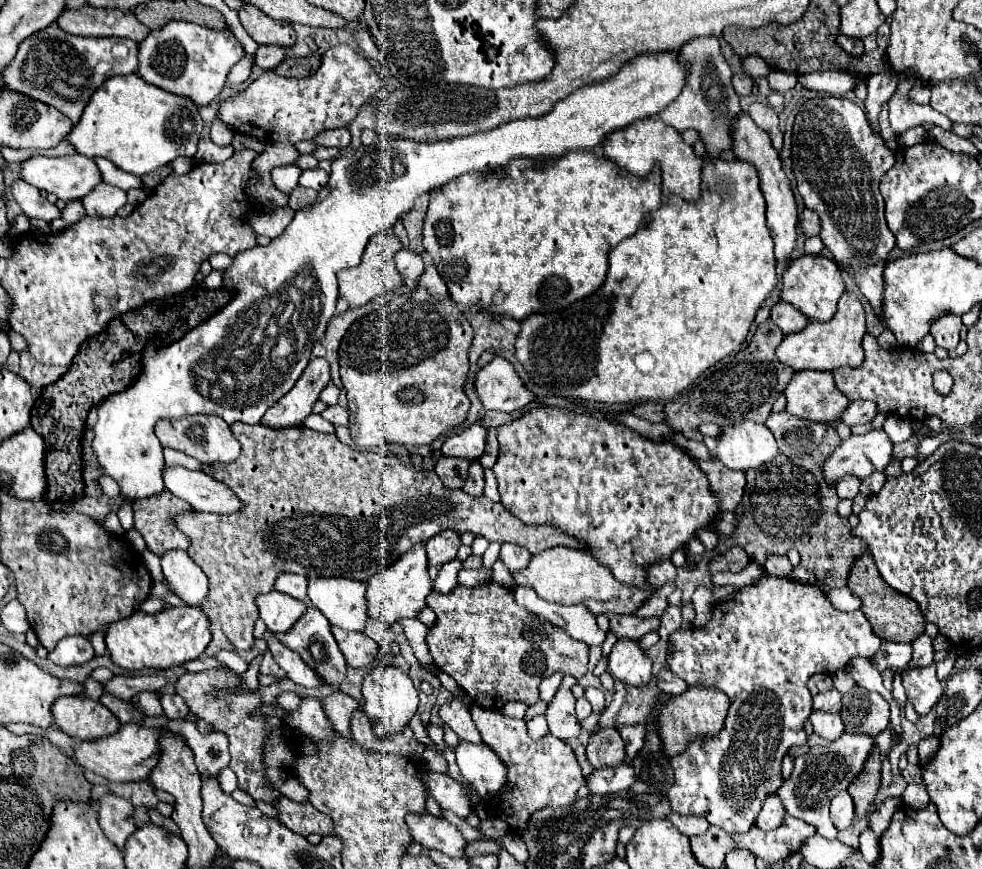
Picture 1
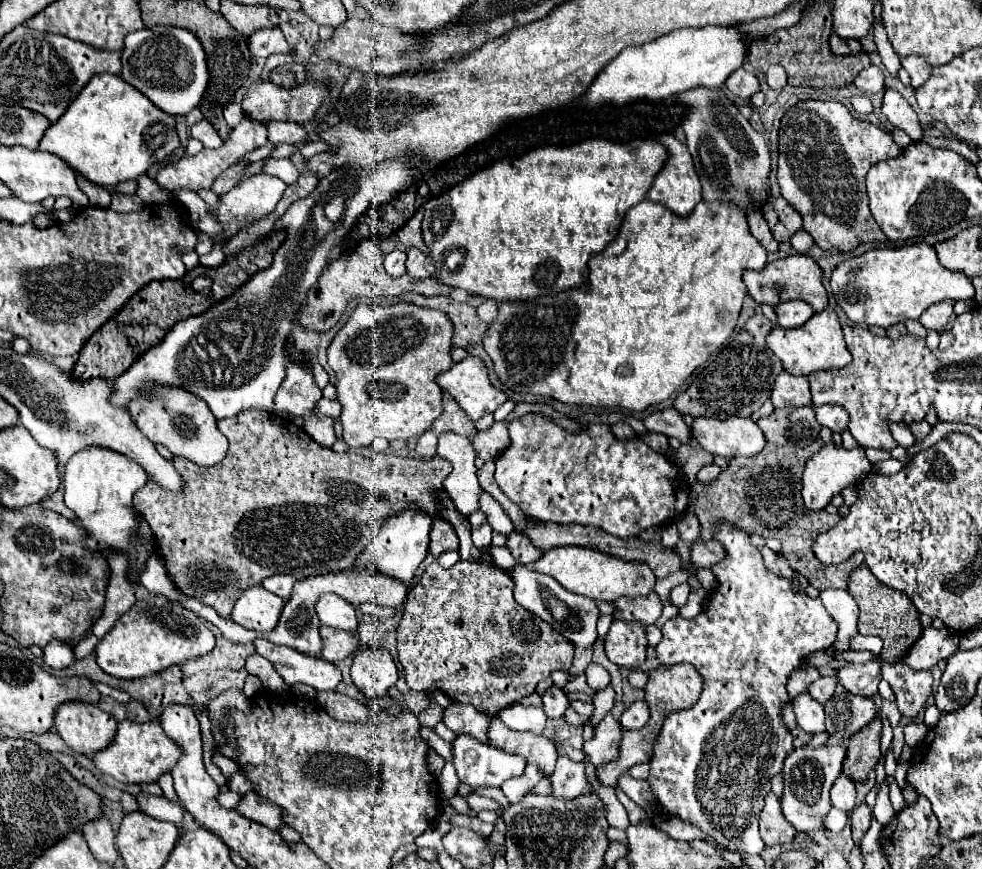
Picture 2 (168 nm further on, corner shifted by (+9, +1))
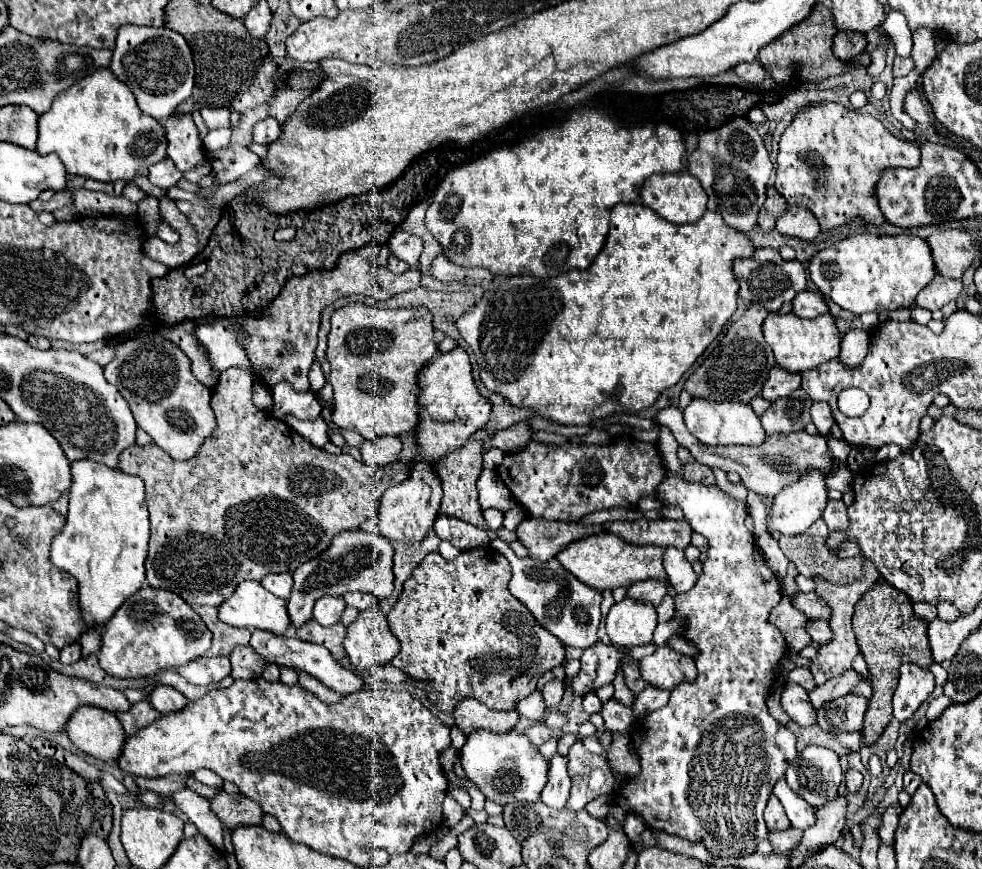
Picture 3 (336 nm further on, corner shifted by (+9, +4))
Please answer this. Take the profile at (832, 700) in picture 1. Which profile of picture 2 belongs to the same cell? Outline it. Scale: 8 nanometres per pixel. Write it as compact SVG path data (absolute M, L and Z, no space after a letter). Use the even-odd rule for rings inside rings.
M820 677L820 679L816 679L816 681L808 687L808 695L810 695L812 699L816 699L818 703L824 705L824 703L832 697L834 685L836 685L836 679L832 679L832 677Z

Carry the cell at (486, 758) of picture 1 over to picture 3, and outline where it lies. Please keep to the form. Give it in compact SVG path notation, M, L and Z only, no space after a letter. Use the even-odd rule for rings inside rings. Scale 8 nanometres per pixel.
M478 730L468 736L460 750L460 764L478 790L500 806L510 802L536 802L548 780L548 758L544 758L524 734Z

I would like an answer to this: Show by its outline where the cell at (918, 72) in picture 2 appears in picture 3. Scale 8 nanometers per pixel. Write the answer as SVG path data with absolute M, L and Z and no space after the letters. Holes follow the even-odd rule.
M920 26L914 30L912 34L914 40L914 48L912 48L912 58L916 62L916 68L920 68L920 72L924 72L932 60L936 58L936 50L934 50L934 34L926 28Z

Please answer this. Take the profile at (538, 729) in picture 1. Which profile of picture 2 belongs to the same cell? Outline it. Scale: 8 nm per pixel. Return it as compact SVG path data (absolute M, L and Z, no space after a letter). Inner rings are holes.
M510 705L504 711L500 711L500 717L506 721L506 725L514 731L528 731L528 733L542 733L546 725L546 715L542 707L522 707L522 705Z

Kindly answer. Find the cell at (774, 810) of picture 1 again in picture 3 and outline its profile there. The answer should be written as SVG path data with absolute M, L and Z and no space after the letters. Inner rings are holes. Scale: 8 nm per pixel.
M772 794L768 800L768 806L764 810L764 820L768 830L788 830L790 828L790 820L788 816L784 816L784 808L780 808L780 800L776 800L776 796Z

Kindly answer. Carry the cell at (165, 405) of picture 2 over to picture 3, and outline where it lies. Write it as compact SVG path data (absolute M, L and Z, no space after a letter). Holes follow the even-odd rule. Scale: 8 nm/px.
M148 332L116 344L112 362L104 366L104 376L128 402L136 424L150 434L158 448L176 460L192 458L204 438L216 430L214 412L210 408L212 390L194 378L188 356L162 334Z

